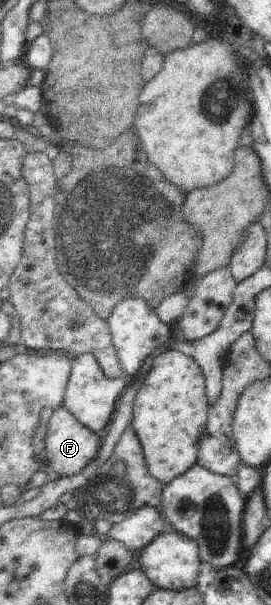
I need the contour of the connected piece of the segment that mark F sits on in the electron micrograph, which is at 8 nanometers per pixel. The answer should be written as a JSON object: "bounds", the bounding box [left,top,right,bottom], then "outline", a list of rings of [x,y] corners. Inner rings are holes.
{"bounds":[46,406,102,477],"outline":[[[61,406],[59,410],[53,412],[47,427],[46,463],[57,474],[62,477],[78,474],[91,460],[99,456],[98,452],[101,447],[102,435],[85,428],[67,408]]]}

